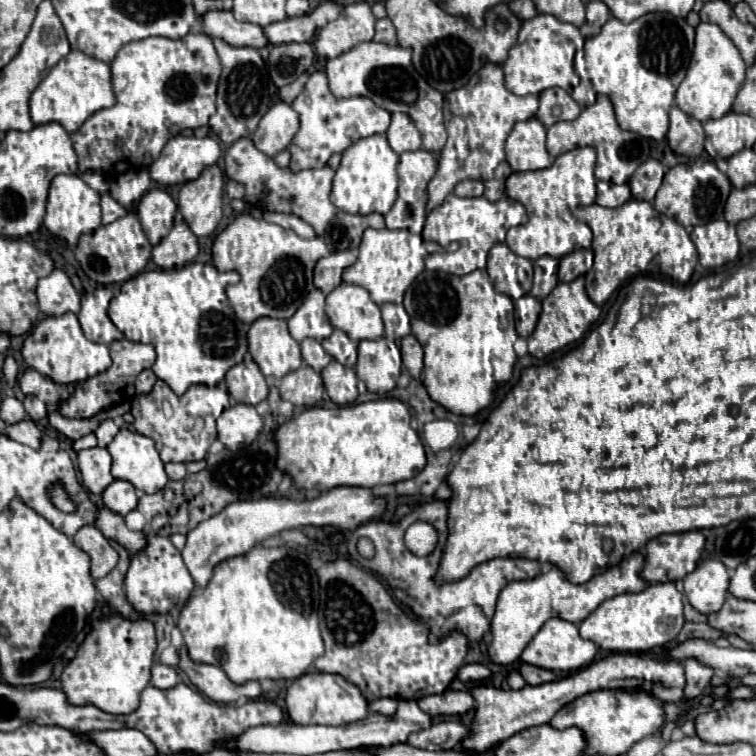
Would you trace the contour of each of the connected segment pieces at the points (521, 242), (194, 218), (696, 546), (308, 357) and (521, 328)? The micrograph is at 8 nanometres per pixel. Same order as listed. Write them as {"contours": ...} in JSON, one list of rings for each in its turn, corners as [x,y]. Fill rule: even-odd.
{"contours":[[[[581,147],[567,151],[555,159],[555,163],[541,171],[521,171],[511,173],[507,179],[507,195],[519,201],[529,221],[525,225],[513,227],[507,231],[507,247],[525,259],[539,259],[543,255],[563,257],[577,249],[591,247],[591,229],[587,223],[575,219],[571,209],[575,205],[591,205],[595,203],[595,151],[593,147]]],[[[217,165],[207,167],[197,179],[187,181],[177,199],[179,211],[197,237],[209,237],[223,215],[223,173]]],[[[699,531],[659,535],[647,543],[641,577],[647,583],[667,583],[683,579],[703,553],[705,537]]],[[[303,339],[301,341],[301,357],[303,361],[313,367],[317,373],[321,373],[329,363],[331,363],[331,355],[321,347],[319,341],[315,339]]],[[[523,295],[519,301],[515,301],[515,323],[517,323],[517,333],[521,337],[529,337],[535,329],[535,323],[541,313],[541,301],[537,301],[533,295]]]]}

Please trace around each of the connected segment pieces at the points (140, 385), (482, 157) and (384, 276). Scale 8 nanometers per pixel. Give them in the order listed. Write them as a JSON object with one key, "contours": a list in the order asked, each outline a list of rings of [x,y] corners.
{"contours":[[[[151,369],[141,371],[141,375],[137,377],[137,383],[135,383],[135,391],[137,391],[137,395],[145,395],[145,393],[149,393],[149,391],[153,389],[155,381],[157,381],[157,377],[155,377],[155,373],[153,373]]],[[[487,63],[469,79],[461,89],[455,89],[445,95],[445,127],[449,133],[447,145],[439,157],[437,175],[427,187],[427,211],[439,207],[453,187],[463,179],[489,181],[493,179],[495,167],[505,159],[505,139],[513,125],[523,119],[535,117],[539,107],[537,95],[515,95],[503,85],[503,69],[495,63]]],[[[369,229],[369,231],[365,231],[363,241],[359,245],[359,257],[357,257],[355,265],[351,265],[343,271],[343,281],[365,287],[377,305],[403,303],[403,295],[405,295],[407,287],[425,269],[425,265],[423,265],[425,257],[439,253],[439,251],[443,251],[441,245],[425,241],[421,234],[413,234],[409,231],[391,231],[391,229],[381,229],[381,231]]]]}

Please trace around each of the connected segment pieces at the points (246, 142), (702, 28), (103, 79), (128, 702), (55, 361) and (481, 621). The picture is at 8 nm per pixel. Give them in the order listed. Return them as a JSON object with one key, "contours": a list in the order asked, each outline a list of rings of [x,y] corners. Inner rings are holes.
{"contours":[[[[245,137],[227,149],[225,173],[229,179],[235,179],[245,185],[245,201],[249,205],[261,207],[265,211],[293,213],[301,217],[305,223],[309,223],[319,237],[325,233],[327,225],[337,215],[337,209],[329,199],[335,171],[327,165],[321,169],[303,169],[303,171],[291,171],[289,167],[279,167],[271,157],[267,157],[253,145],[253,139]]],[[[699,23],[697,37],[695,37],[695,49],[691,57],[691,65],[687,71],[687,77],[677,89],[675,105],[681,107],[687,115],[693,115],[695,119],[701,119],[701,123],[709,119],[719,119],[721,115],[731,111],[731,105],[735,101],[737,89],[741,87],[745,79],[745,61],[733,41],[713,23]]],[[[73,49],[49,71],[49,75],[33,91],[29,113],[35,125],[55,121],[61,123],[67,133],[75,133],[93,113],[115,105],[115,101],[117,99],[111,83],[111,67],[99,59],[93,59],[91,55],[85,55],[83,51]]],[[[95,611],[91,617],[91,633],[85,637],[75,659],[61,675],[63,693],[71,705],[95,705],[111,715],[133,713],[139,705],[139,693],[149,685],[151,661],[157,647],[155,629],[147,619],[127,621],[119,615],[103,617]]],[[[65,313],[61,317],[45,317],[43,321],[39,321],[23,341],[21,355],[29,367],[41,371],[43,375],[49,375],[49,379],[61,385],[83,383],[111,367],[109,347],[85,339],[75,313]]],[[[431,501],[431,503],[423,503],[419,505],[419,509],[415,509],[413,513],[405,515],[403,519],[399,519],[397,523],[385,523],[385,527],[381,527],[381,531],[377,533],[365,533],[365,537],[369,537],[375,545],[375,557],[373,559],[359,559],[359,565],[379,573],[379,575],[387,575],[393,577],[393,587],[403,589],[405,593],[409,593],[423,609],[425,609],[425,617],[429,621],[431,627],[431,635],[433,641],[437,641],[441,635],[445,635],[445,631],[465,631],[465,635],[469,635],[469,643],[473,643],[473,647],[477,645],[477,641],[489,631],[489,623],[493,619],[495,613],[495,603],[497,603],[497,595],[499,591],[517,579],[533,579],[541,573],[541,563],[533,561],[533,559],[525,558],[497,558],[491,561],[477,565],[465,579],[459,581],[447,581],[447,583],[437,583],[435,574],[437,572],[446,540],[449,535],[447,529],[447,509],[443,501]],[[413,521],[429,521],[435,525],[438,532],[438,542],[435,551],[431,553],[431,557],[417,557],[413,553],[409,553],[403,545],[403,535],[405,529],[413,523]]]]}

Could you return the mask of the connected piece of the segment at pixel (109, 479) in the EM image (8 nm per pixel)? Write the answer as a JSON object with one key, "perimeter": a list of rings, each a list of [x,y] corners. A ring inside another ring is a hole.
{"perimeter":[[[93,447],[93,449],[85,449],[79,451],[79,471],[81,471],[81,479],[83,485],[95,493],[101,495],[105,491],[107,485],[113,483],[113,475],[111,475],[111,455],[107,449],[101,447]]]}

